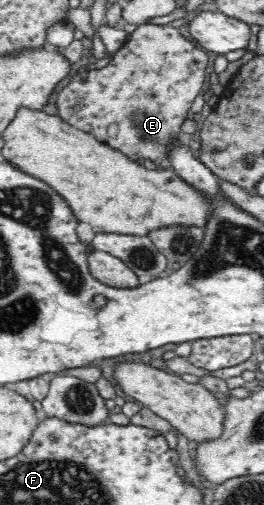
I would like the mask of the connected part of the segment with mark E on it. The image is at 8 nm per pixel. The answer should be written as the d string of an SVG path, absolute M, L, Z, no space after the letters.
M140 24L103 68L80 71L58 97L59 116L126 156L168 165L169 144L178 138L192 102L206 81L208 53L170 24Z

